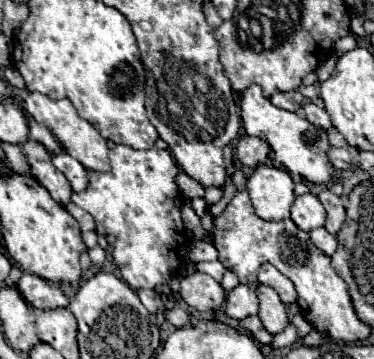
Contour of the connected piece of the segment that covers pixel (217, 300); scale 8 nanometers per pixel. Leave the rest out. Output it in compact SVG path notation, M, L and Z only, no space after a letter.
M195 272L191 276L181 278L181 298L197 312L213 314L225 302L225 290L211 276Z

